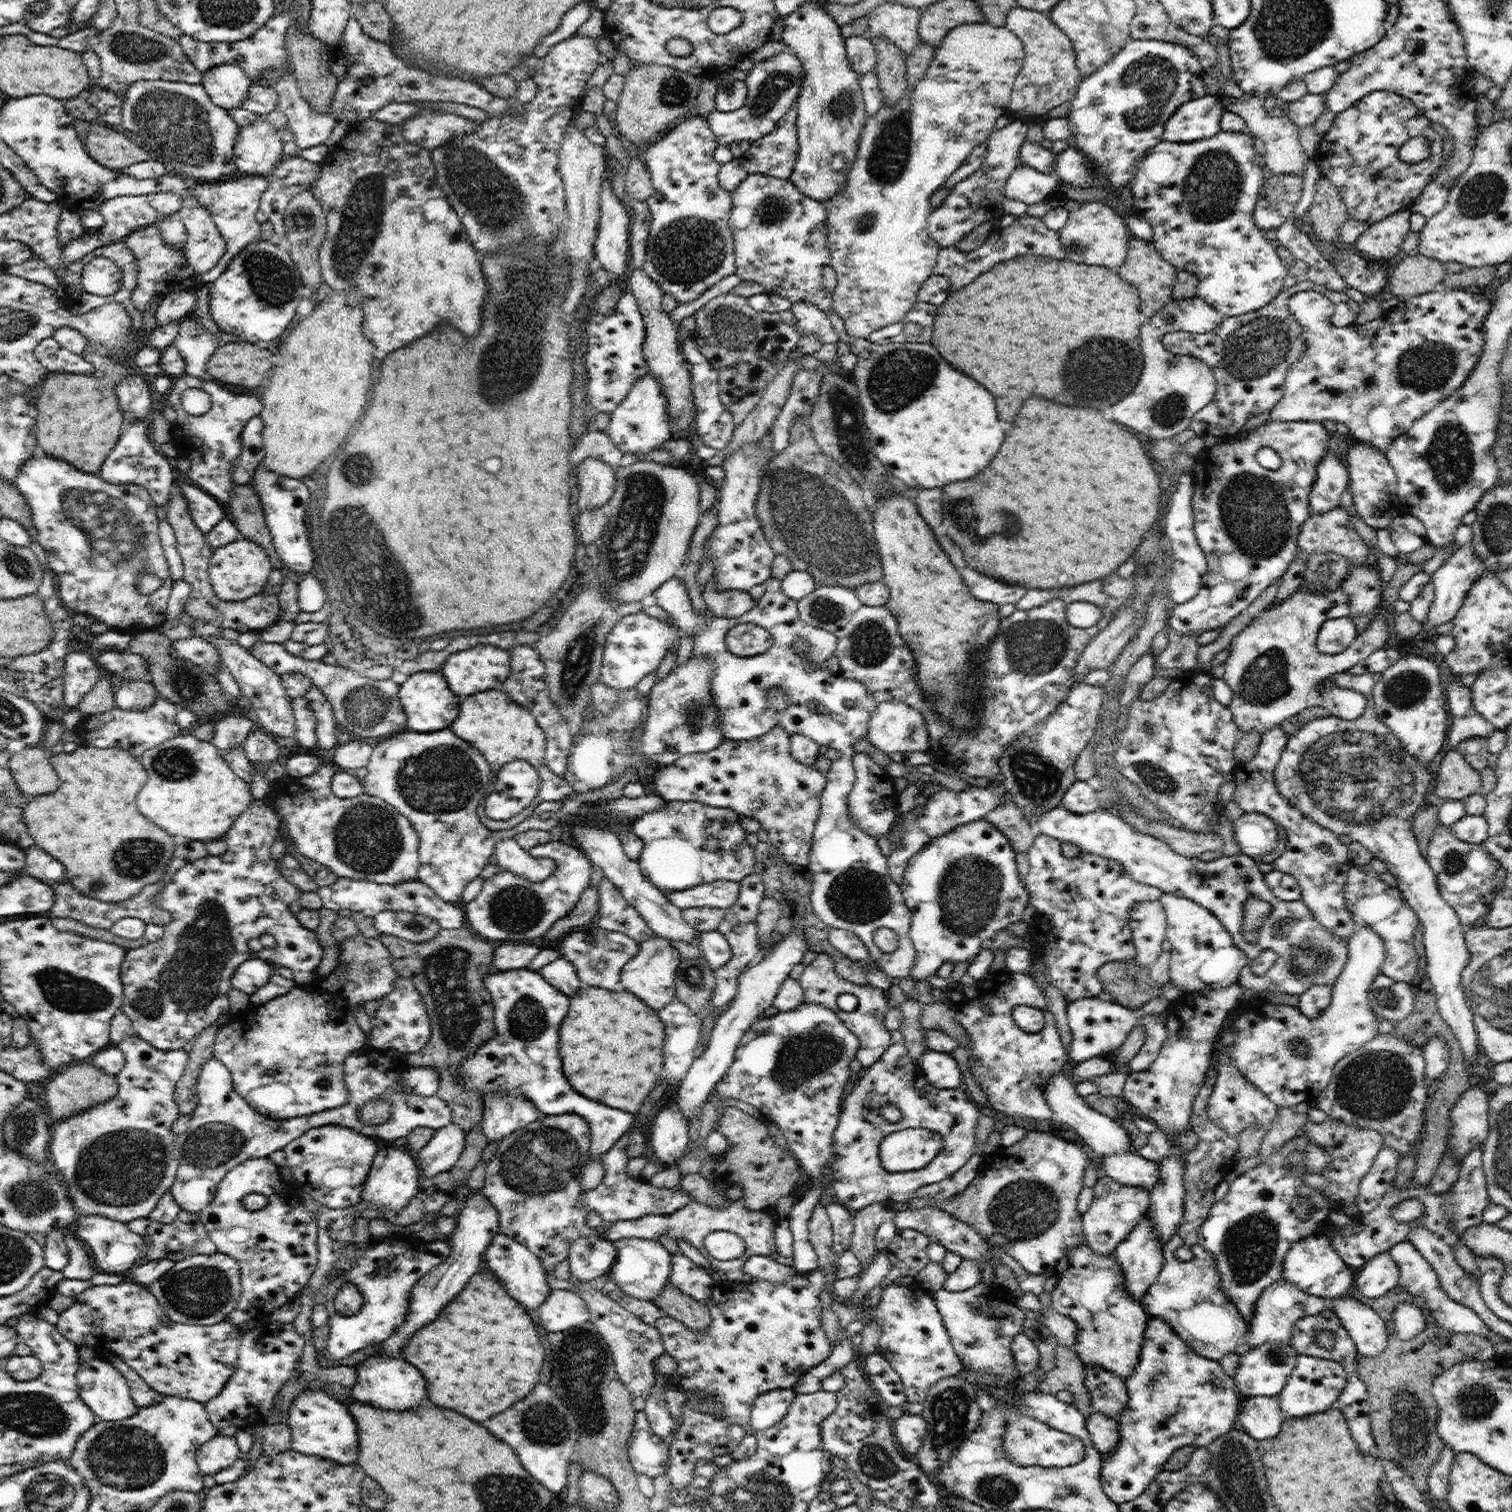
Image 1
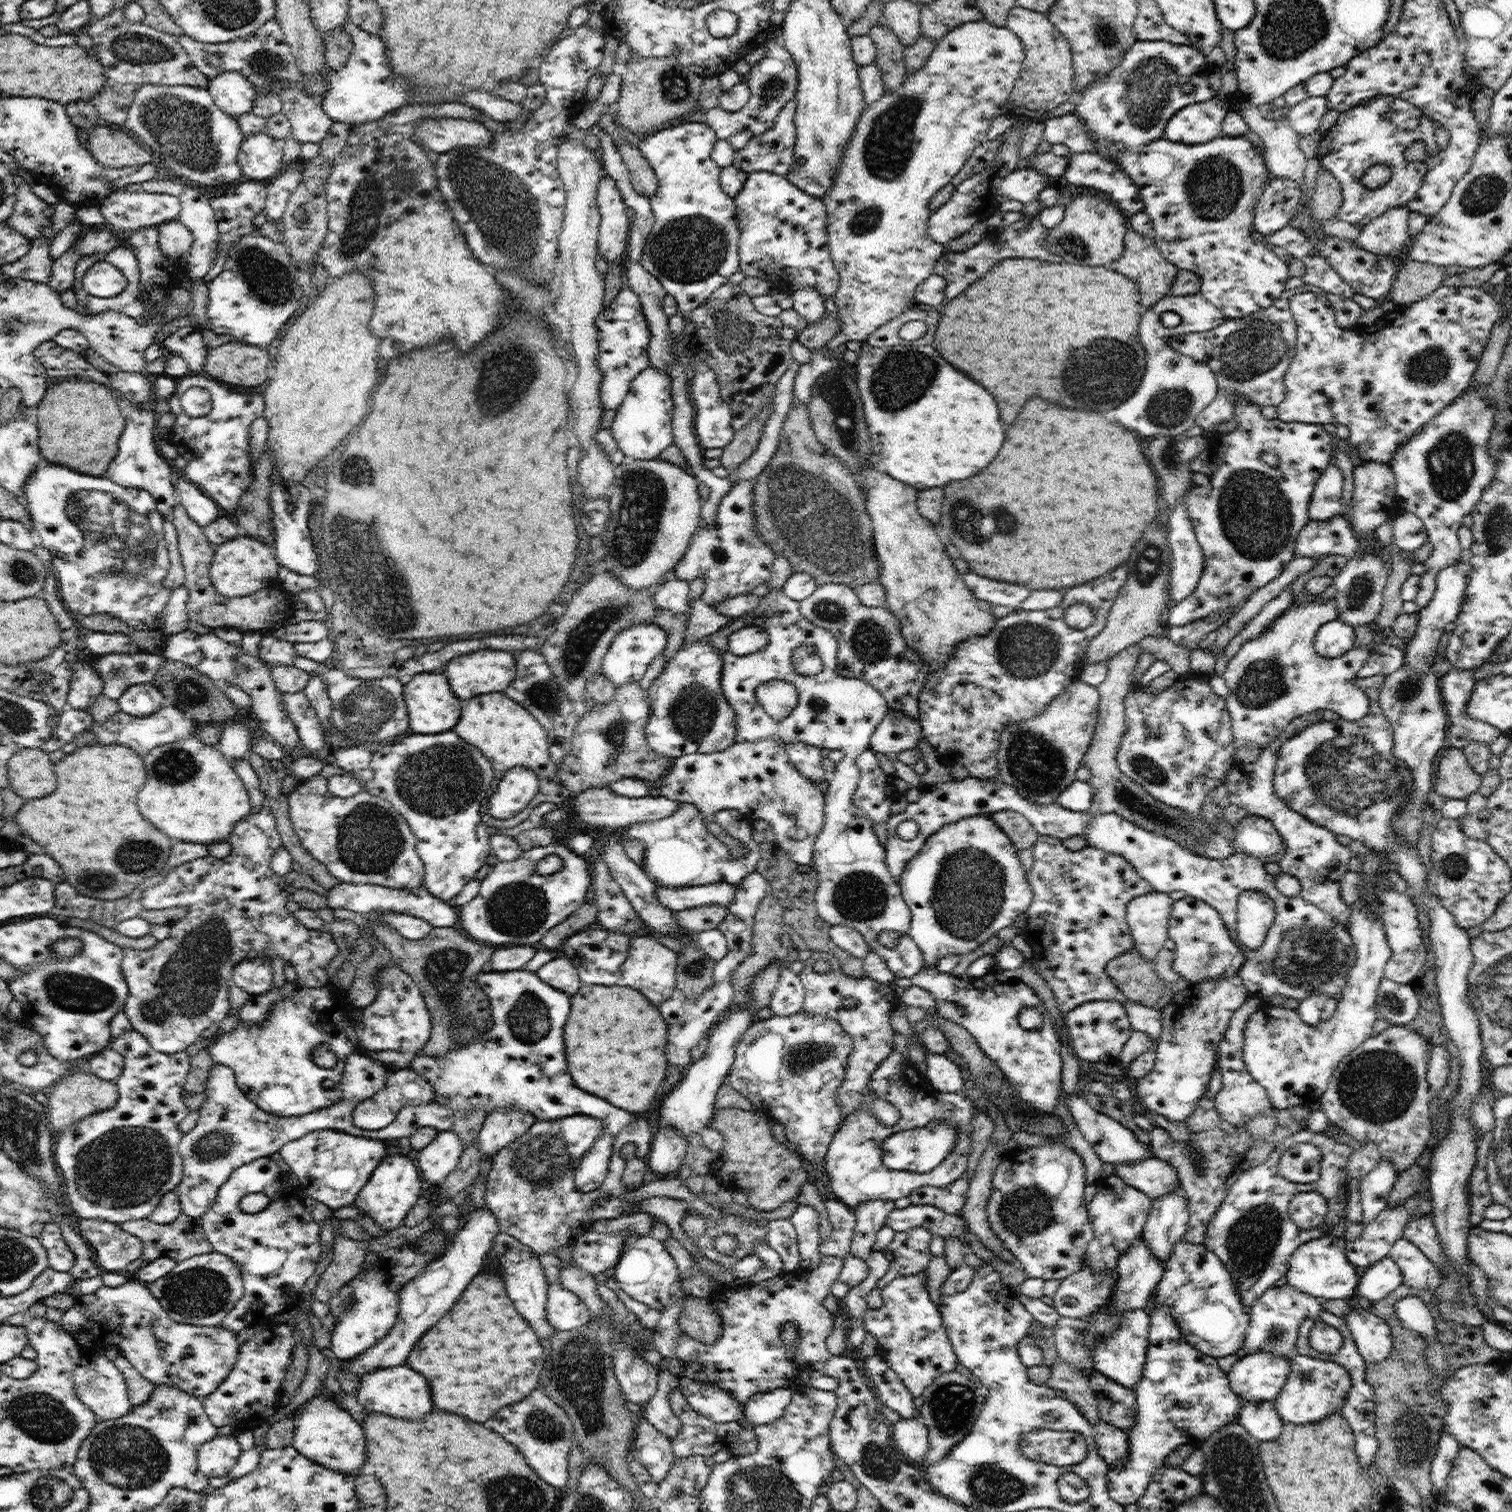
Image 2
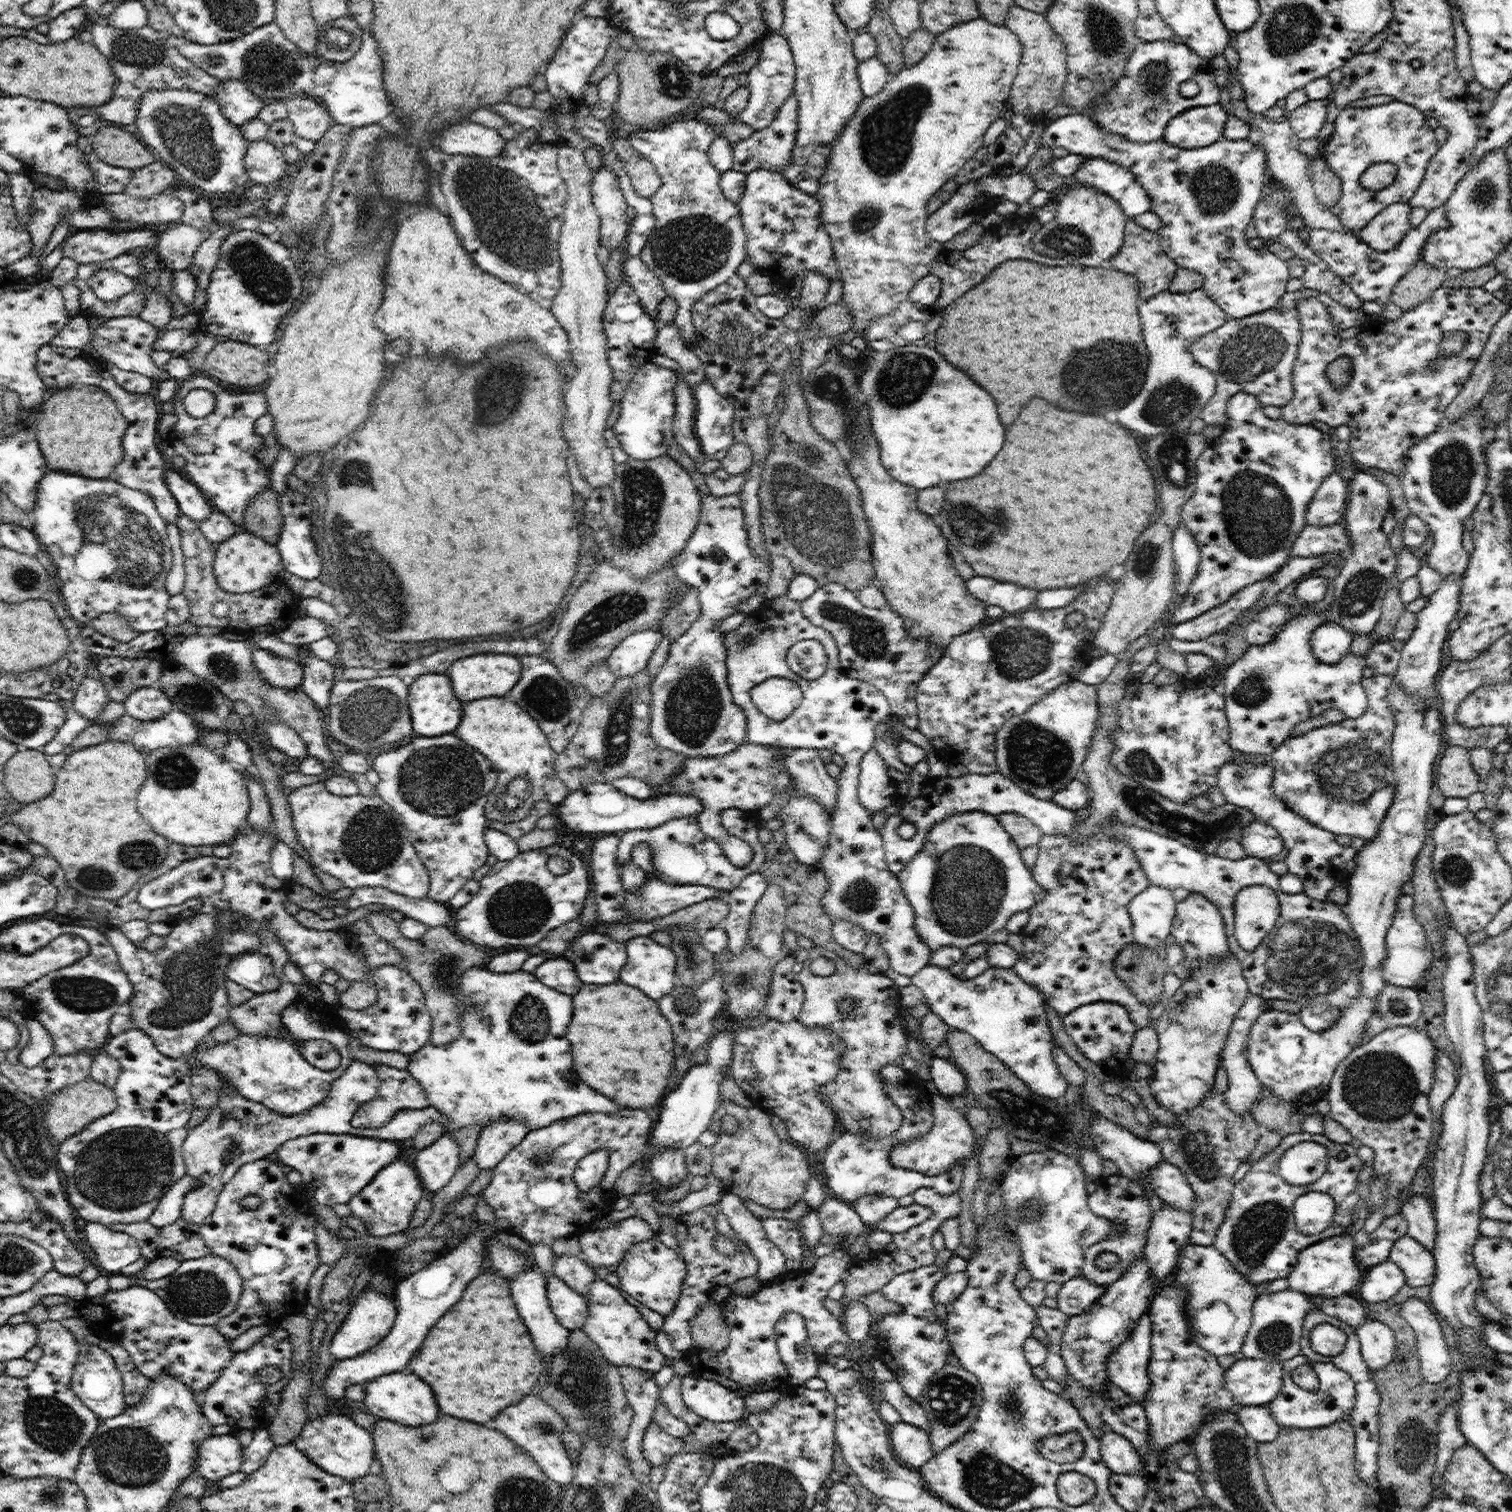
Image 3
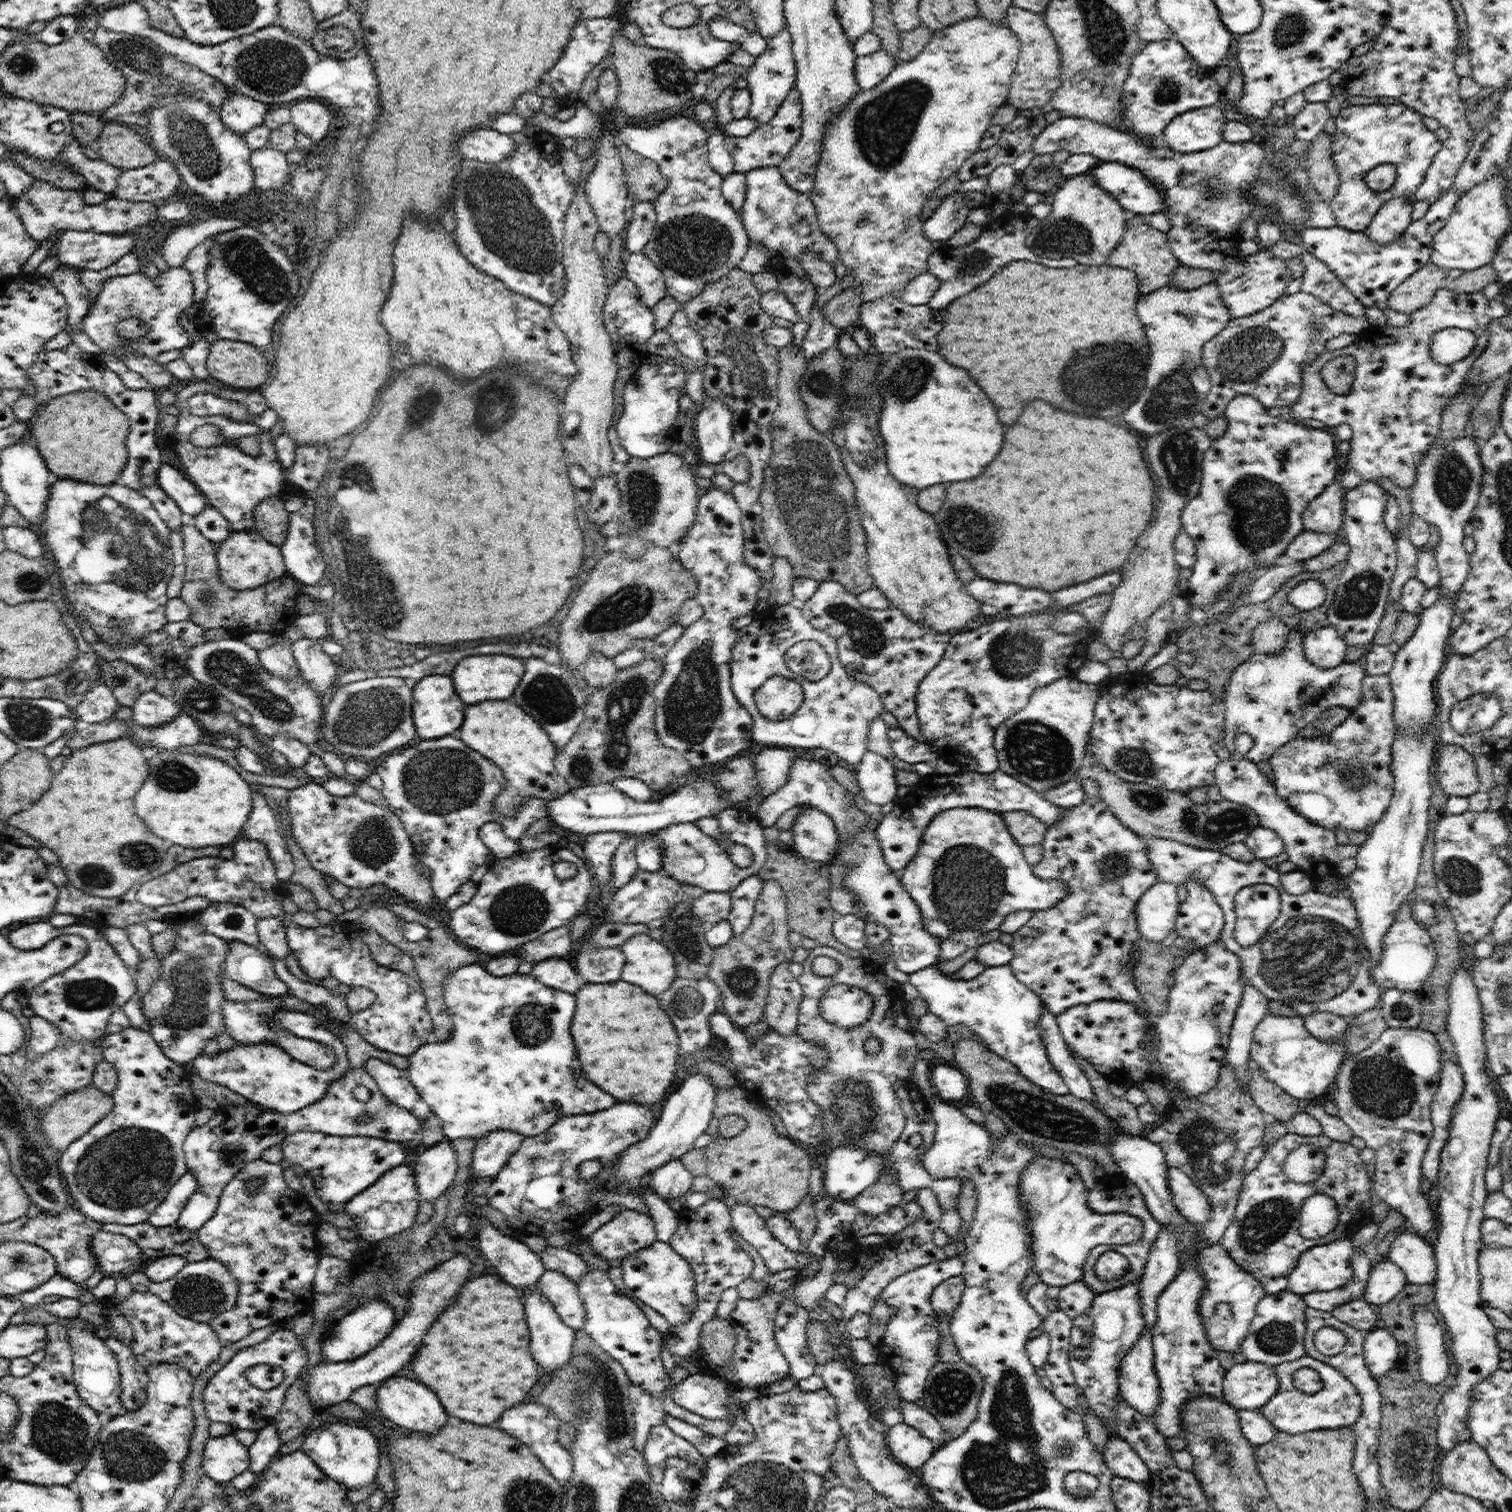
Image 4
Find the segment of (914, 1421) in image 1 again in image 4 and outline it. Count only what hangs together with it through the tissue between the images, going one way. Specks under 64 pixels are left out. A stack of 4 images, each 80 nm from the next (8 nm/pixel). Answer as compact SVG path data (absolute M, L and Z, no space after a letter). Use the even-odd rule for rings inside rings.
M904 1421L887 1428L886 1437L894 1460L915 1471L932 1456L936 1449L936 1445L929 1438Z

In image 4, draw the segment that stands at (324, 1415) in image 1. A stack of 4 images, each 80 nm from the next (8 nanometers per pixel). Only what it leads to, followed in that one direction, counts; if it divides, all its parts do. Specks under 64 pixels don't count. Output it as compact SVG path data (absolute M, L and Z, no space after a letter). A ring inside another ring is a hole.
M345 1422L326 1423L312 1427L303 1437L300 1450L304 1451L330 1478L348 1489L364 1488L376 1481L380 1466L378 1439L366 1427L350 1426Z

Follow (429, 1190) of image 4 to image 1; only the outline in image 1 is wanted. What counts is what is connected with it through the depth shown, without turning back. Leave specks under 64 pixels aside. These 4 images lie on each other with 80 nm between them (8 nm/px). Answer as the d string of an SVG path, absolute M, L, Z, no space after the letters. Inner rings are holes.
M448 1124L435 1130L432 1139L424 1149L417 1152L420 1172L428 1178L451 1170L459 1161L459 1156L466 1147L466 1134L458 1124Z

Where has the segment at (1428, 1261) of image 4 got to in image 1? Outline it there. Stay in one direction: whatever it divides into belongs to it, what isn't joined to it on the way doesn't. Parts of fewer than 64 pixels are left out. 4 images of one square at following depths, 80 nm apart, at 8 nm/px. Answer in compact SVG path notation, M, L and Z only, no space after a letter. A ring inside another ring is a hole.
M1409 1240L1395 1244L1389 1250L1389 1253L1400 1269L1398 1285L1412 1294L1412 1296L1422 1296L1424 1298L1426 1307L1432 1312L1431 1316L1438 1322L1438 1326L1451 1330L1454 1333L1477 1334L1481 1337L1487 1336L1489 1328L1479 1314L1476 1314L1471 1308L1456 1302L1446 1294L1446 1291L1440 1284L1437 1272Z

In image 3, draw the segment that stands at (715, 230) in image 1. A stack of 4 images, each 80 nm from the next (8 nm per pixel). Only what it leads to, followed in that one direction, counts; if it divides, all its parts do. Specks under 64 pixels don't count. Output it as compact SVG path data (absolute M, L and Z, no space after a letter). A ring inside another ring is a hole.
M684 120L671 123L663 130L655 127L651 130L638 128L628 137L630 145L642 156L649 158L662 180L662 186L649 198L655 214L655 224L639 256L663 282L667 296L674 298L678 303L673 321L680 327L683 341L688 348L694 347L697 342L696 329L691 317L692 306L716 286L736 275L738 266L747 256L741 210L737 203L723 195L720 186L721 173L712 166L709 159L710 146L718 135L717 129L710 124L702 124L698 120Z

